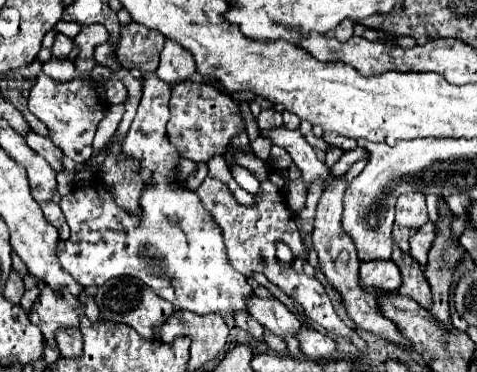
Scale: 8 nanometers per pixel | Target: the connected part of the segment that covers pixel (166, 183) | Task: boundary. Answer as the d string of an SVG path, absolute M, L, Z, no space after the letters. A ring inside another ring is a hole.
M155 73L143 75L143 97L121 145L121 159L139 161L139 177L145 183L139 213L121 209L99 177L71 187L59 203L71 235L67 241L59 239L57 259L83 287L99 287L113 277L129 275L141 279L177 309L199 315L245 311L245 299L253 295L251 285L227 261L221 229L217 229L213 215L201 205L197 193L187 189L177 177L181 155L165 131L169 121L169 93L171 87Z

